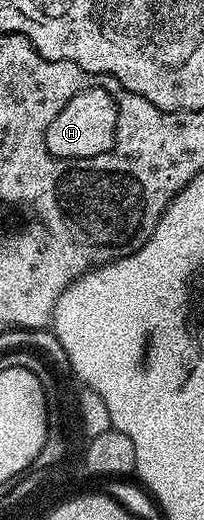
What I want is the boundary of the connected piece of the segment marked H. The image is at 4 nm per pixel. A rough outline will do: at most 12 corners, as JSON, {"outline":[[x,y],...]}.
{"outline":[[87,84],[47,122],[61,156],[109,150],[122,84]]}

